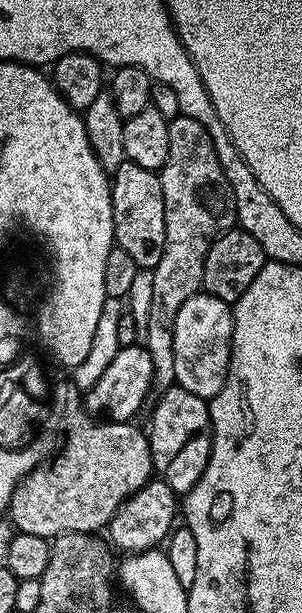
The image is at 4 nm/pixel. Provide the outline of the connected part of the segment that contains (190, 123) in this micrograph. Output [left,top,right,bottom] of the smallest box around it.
[142,114,237,392]

